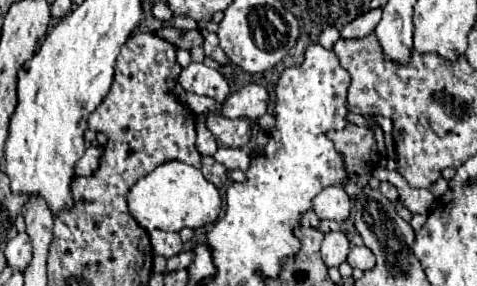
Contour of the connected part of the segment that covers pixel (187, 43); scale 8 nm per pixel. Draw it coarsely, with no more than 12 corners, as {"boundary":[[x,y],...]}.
{"boundary":[[155,30],[159,38],[177,48],[191,50],[203,44],[201,30]]}

